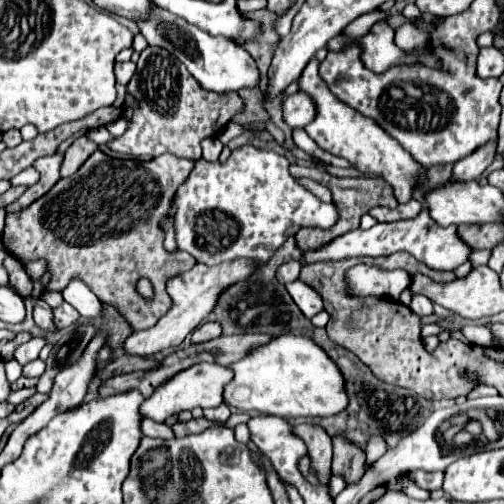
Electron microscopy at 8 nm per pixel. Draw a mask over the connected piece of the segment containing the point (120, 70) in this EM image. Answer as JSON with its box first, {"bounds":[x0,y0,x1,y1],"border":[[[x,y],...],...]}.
{"bounds":[114,62,136,86],"border":[[[120,62],[118,66],[114,66],[116,82],[118,82],[118,84],[124,84],[124,86],[126,86],[126,84],[130,82],[130,78],[132,78],[134,70],[136,70],[136,64],[134,64],[134,62]]]}

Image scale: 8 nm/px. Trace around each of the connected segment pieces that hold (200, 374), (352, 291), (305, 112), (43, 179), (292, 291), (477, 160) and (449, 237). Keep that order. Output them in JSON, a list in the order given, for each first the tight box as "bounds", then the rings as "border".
[{"bounds":[140,362,234,422],"border":[[[214,362],[194,364],[192,368],[186,368],[186,370],[178,372],[174,378],[170,378],[160,388],[156,388],[156,392],[150,398],[146,398],[146,402],[140,406],[140,410],[142,410],[142,414],[146,418],[152,418],[156,422],[164,422],[172,414],[178,414],[182,410],[192,410],[196,406],[216,408],[216,406],[220,406],[224,402],[222,392],[224,392],[224,386],[232,380],[232,376],[234,376],[234,372],[230,368],[218,366]]]},{"bounds":[344,264,410,300],"border":[[[356,264],[344,274],[346,280],[346,294],[350,298],[368,298],[368,296],[382,296],[396,300],[400,294],[410,286],[410,274],[402,268],[398,270],[384,270],[378,266]]]},{"bounds":[282,92,314,128],"border":[[[296,92],[282,104],[282,118],[290,128],[304,128],[314,118],[314,102],[308,94]]]},{"bounds":[6,152,62,212],"border":[[[56,152],[52,156],[38,158],[32,166],[40,172],[40,180],[34,186],[30,186],[20,198],[16,198],[12,204],[8,204],[6,212],[18,212],[18,210],[30,206],[40,196],[44,196],[60,180],[60,164],[62,164],[62,154],[60,152]]]},{"bounds":[286,280,322,318],"border":[[[294,280],[294,282],[286,284],[286,290],[288,290],[288,294],[292,296],[292,300],[296,302],[296,306],[302,310],[302,314],[306,318],[316,316],[322,310],[320,294],[314,288],[310,288],[308,284],[304,284],[300,280]]]},{"bounds":[452,140,498,182],"border":[[[498,140],[490,142],[490,146],[480,146],[480,150],[474,150],[474,154],[456,162],[452,180],[460,180],[460,182],[478,180],[480,174],[492,164],[492,160],[496,156],[496,144],[498,144]]]},{"bounds":[304,208,472,270],"border":[[[424,208],[416,218],[410,220],[398,220],[398,222],[388,222],[388,224],[376,224],[370,230],[352,230],[328,246],[322,246],[320,250],[304,254],[304,262],[318,262],[318,260],[342,260],[350,256],[390,256],[394,252],[410,252],[416,260],[424,262],[432,270],[456,270],[460,264],[470,260],[472,248],[466,248],[466,242],[458,238],[456,226],[440,226],[436,224],[428,210]]]}]

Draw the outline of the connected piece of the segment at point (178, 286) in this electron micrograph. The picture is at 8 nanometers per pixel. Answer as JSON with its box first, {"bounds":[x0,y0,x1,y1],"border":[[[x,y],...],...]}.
{"bounds":[124,260,256,356],"border":[[[234,260],[234,262],[222,262],[218,266],[206,266],[206,264],[196,264],[192,270],[188,270],[186,274],[180,274],[176,278],[172,278],[168,282],[168,294],[172,296],[172,308],[170,312],[158,320],[156,326],[148,328],[148,330],[140,330],[134,332],[126,342],[124,348],[128,354],[140,354],[140,356],[148,356],[166,348],[176,348],[184,342],[184,338],[210,314],[210,310],[214,308],[218,296],[222,294],[222,290],[226,290],[228,286],[232,286],[234,282],[240,282],[244,278],[248,278],[254,272],[256,264],[250,260]]]}

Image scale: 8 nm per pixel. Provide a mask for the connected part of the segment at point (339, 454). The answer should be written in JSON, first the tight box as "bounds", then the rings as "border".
{"bounds":[332,436,366,486],"border":[[[342,436],[332,438],[334,444],[334,460],[332,460],[332,474],[342,476],[346,480],[346,486],[358,482],[362,474],[366,472],[366,456],[364,450],[352,442],[348,442]]]}

